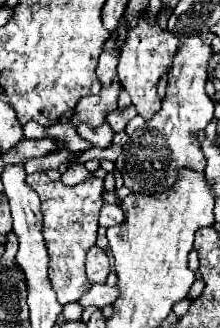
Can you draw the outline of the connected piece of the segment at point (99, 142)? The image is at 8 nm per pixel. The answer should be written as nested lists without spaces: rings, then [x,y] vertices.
[[[107,122],[103,126],[95,128],[95,130],[91,130],[89,126],[79,126],[77,134],[83,140],[87,140],[91,146],[95,146],[95,148],[109,148],[113,144],[113,136],[115,136],[113,130],[111,130],[111,126]]]

